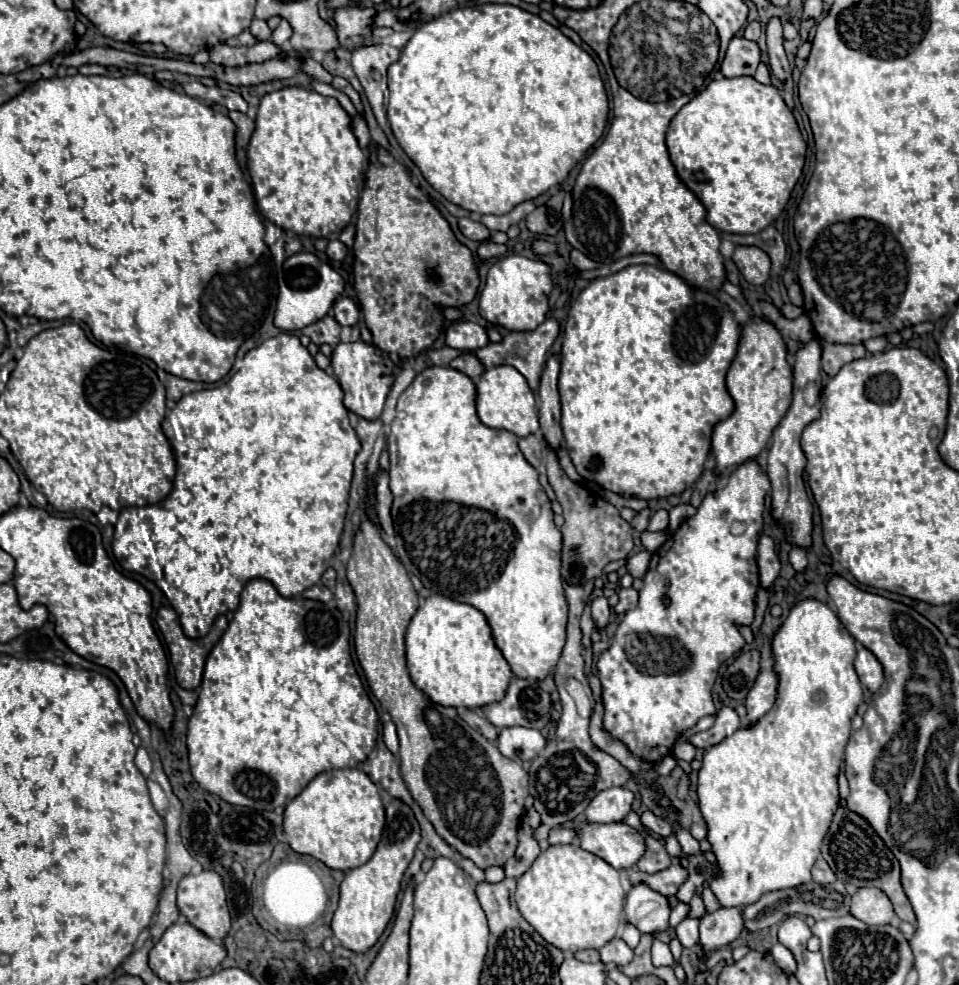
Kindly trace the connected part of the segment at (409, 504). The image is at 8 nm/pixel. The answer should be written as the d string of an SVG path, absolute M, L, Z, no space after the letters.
M434 366L434 368L426 368L424 372L420 372L414 378L412 386L408 386L400 394L396 410L398 410L398 414L392 420L392 428L388 434L388 454L390 454L390 472L388 474L390 474L390 490L394 494L392 518L394 518L394 530L396 530L396 542L398 542L398 546L396 546L398 560L402 562L402 566L410 574L418 576L418 580L430 592L478 608L486 616L486 620L492 628L496 648L502 652L502 656L510 664L512 672L522 678L542 680L556 666L556 662L562 654L562 648L566 642L568 604L564 598L564 588L562 588L562 578L560 578L562 534L554 526L554 512L550 508L550 500L548 500L546 492L542 490L542 486L538 482L538 472L526 462L524 454L520 454L516 436L512 432L488 428L478 420L478 416L476 416L476 386L466 374L462 374L454 368Z

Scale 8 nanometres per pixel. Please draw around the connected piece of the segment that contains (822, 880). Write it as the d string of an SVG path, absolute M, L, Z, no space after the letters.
M818 858L818 862L812 868L812 880L818 884L832 884L836 880L830 866L824 862L824 858Z

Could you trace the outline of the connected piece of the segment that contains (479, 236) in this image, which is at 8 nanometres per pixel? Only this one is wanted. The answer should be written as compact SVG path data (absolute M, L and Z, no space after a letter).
M460 218L458 226L460 226L460 232L462 232L466 238L470 238L470 240L484 242L484 240L490 238L490 230L488 230L484 224L474 222L474 220L470 220L470 218Z

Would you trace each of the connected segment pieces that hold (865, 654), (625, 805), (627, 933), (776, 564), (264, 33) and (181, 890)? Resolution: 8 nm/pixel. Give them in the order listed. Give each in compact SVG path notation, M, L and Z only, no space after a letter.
M858 646L858 654L856 654L856 660L854 660L854 668L856 668L856 674L858 674L860 682L870 692L876 692L882 686L882 682L884 682L882 664L876 660L876 656L868 648Z
M608 788L596 794L586 808L590 822L620 822L632 810L634 794L628 788Z
M622 926L620 934L618 934L630 948L636 948L640 942L640 930L636 930L636 926Z
M762 536L758 544L758 568L760 568L760 584L768 588L780 574L780 560L774 552L774 542L770 536Z
M252 20L250 32L252 32L252 36L254 36L258 42L264 42L264 40L270 40L270 38L272 38L272 30L268 28L266 20Z
M202 870L196 876L192 876L192 874L184 876L178 884L176 906L178 906L182 916L186 914L186 920L192 926L196 926L200 932L208 934L208 938L212 938L216 942L222 942L226 938L226 934L230 932L230 914L228 914L228 906L226 906L222 878L212 870Z

